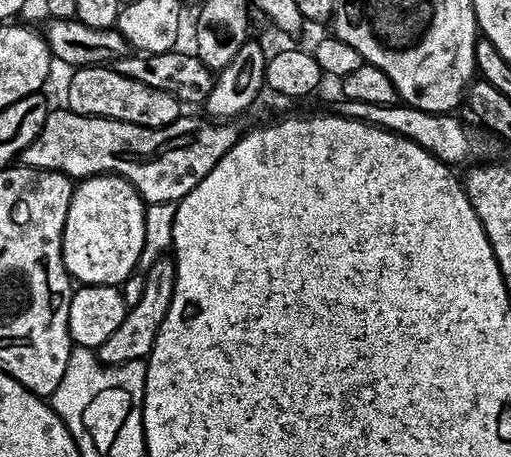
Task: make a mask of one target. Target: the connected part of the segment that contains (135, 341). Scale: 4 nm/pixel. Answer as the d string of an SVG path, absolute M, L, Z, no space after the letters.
M173 257L155 258L145 267L144 296L135 306L127 309L124 320L104 344L96 347L98 359L105 366L119 366L132 360L145 360L152 352L152 344L156 344L156 336L160 332L160 324L164 324L164 316L168 316L168 308L172 304L172 296L176 288L176 263Z

